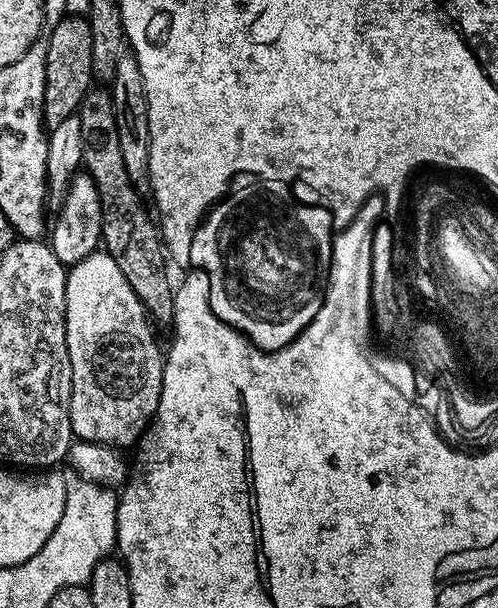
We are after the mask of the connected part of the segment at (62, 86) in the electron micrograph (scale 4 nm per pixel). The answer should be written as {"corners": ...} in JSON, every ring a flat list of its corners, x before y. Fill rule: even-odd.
{"corners":[[67,16,53,23,50,38,46,44,46,87,44,88,44,104,42,117,45,125,52,128,60,124,60,120,75,117,78,107,82,105,84,96,92,88,95,81,92,68,92,28,89,17,73,18]]}

